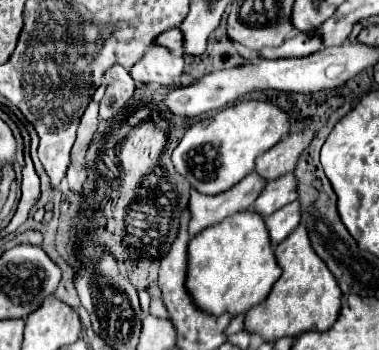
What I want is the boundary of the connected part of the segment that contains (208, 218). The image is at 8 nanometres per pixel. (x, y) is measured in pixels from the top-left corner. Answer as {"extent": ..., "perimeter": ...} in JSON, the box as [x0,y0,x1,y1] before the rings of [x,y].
{"extent":[189,171,265,235],"perimeter":[[[255,171],[249,173],[241,183],[233,185],[229,191],[221,195],[201,195],[199,191],[191,189],[191,199],[189,199],[189,211],[191,211],[191,221],[189,221],[189,235],[197,235],[209,225],[221,223],[225,217],[237,213],[237,211],[247,211],[259,197],[261,189],[265,187],[265,179],[261,179]]]}

